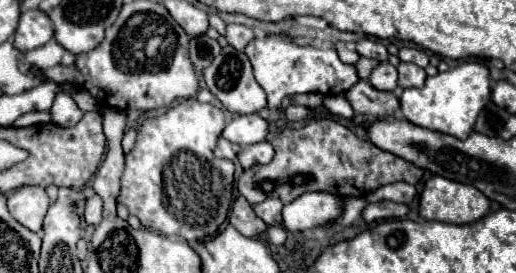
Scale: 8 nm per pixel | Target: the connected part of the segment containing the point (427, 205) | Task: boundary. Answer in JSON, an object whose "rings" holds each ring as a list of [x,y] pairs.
{"rings":[[[431,176],[419,198],[419,214],[425,220],[471,224],[489,214],[489,200],[475,186]]]}

